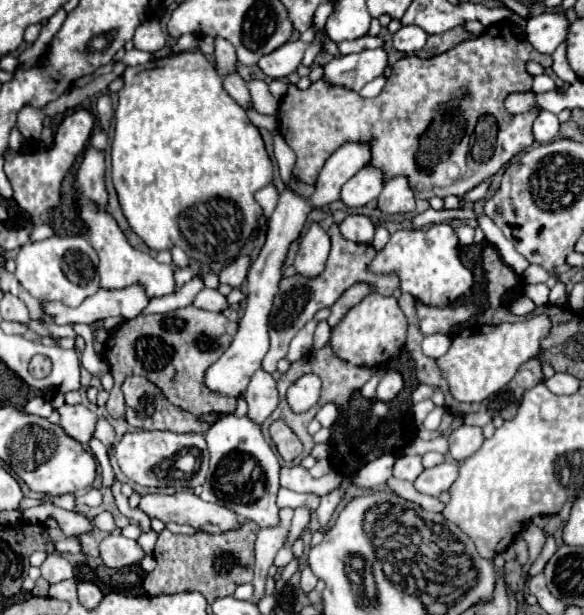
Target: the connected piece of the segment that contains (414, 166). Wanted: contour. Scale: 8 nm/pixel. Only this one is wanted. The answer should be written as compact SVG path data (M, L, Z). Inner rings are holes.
M504 19L504 21L500 21L500 23L496 23L496 25L490 25L490 27L488 27L488 29L486 29L486 31L484 31L484 33L482 33L482 35L480 35L480 37L476 37L476 39L468 39L468 41L462 41L462 43L460 43L460 45L458 45L458 47L454 47L454 49L450 49L450 51L446 51L446 53L442 53L442 55L436 55L436 57L430 57L430 59L420 59L420 57L416 57L416 55L406 55L406 57L402 57L402 59L400 59L400 61L398 61L398 63L394 63L394 67L392 67L392 75L390 75L390 77L388 77L388 79L386 79L386 85L384 85L384 89L382 89L382 93L380 93L380 95L378 95L378 97L374 97L374 99L364 99L364 97L360 97L360 95L358 95L358 93L356 93L356 91L352 91L352 89L346 89L346 87L342 87L342 85L338 85L338 87L334 87L334 85L328 85L328 81L326 81L326 79L324 79L324 77L322 77L322 79L318 79L318 81L314 81L314 83L312 83L312 85L310 85L310 87L308 87L308 89L306 89L306 91L302 91L302 89L298 89L298 87L296 87L296 85L292 85L292 83L290 83L290 85L288 85L288 91L286 91L286 95L284 95L284 99L282 99L282 103L280 103L280 107L278 107L278 129L280 129L280 133L282 133L282 137L284 137L284 139L286 139L286 143L288 143L288 145L290 145L290 149L292 149L292 151L294 151L294 153L296 153L296 165L294 165L294 171L292 171L292 175L294 175L294 177L296 177L296 179L300 179L300 181L302 181L302 183L308 183L308 185L314 185L314 183L316 183L316 177L318 177L318 173L320 173L320 169L322 169L322 167L324 167L324 163L326 163L326 159L328 159L328 157L330 157L330 155L332 155L332 153L334 153L334 151L336 151L336 149L338 149L338 147L340 147L340 145L342 145L342 143L344 143L344 141L370 141L370 143L372 143L372 163L374 163L374 165L376 165L376 167L380 167L380 169L382 169L382 173L384 173L384 177L386 177L386 181L388 181L388 179L390 179L390 177L394 177L394 175L406 175L406 177L408 177L408 179L410 179L410 181L412 181L412 189L416 189L416 197L418 197L418 199L432 199L432 197L448 197L448 195L456 195L456 197L462 197L462 195L466 195L466 193L468 193L468 191L470 191L470 189L474 189L474 187L476 187L476 185L478 185L478 183L482 183L482 181L486 181L486 179L488 179L488 177L492 177L492 175L494 175L494 173L496 173L496 171L498 171L498 169L500 169L500 167L502 167L502 165L506 165L506 163L508 163L508 161L510 161L510 159L512 159L512 157L514 157L514 155L518 155L518 153L522 153L522 151L524 151L524 149L526 149L526 147L530 147L530 145L532 145L532 143L534 143L534 135L532 135L532 123L534 123L534 119L536 119L536 113L526 113L526 115L516 115L516 117L512 117L512 115L508 115L508 113L504 113L504 97L506 97L506 95L508 95L508 93L512 93L512 91L528 91L528 89L530 89L530 81L532 81L532 77L530 77L530 75L528 75L528 73L526 73L526 69L524 69L524 63L526 63L526 61L538 61L538 63L540 63L540 65L544 65L544 67L550 67L550 57L548 57L548 55L542 55L542 53L536 53L536 49L532 49L532 45L528 45L528 41L524 41L524 39L516 39L516 35L514 35L514 31L512 31L512 23L510 23L510 21L508 21L508 19ZM440 117L444 117L444 121L448 121L448 123L450 123L450 137L448 137L448 147L452 147L452 149L450 149L450 153L448 153L448 147L446 147L446 149L444 149L444 151L442 151L442 155L440 155L440 157L436 157L436 159L434 159L434 165L430 165L430 167L428 167L428 165L426 165L426 167L420 167L420 165L418 165L418 161L416 161L416 155L418 155L418 149L420 149L420 141L422 141L422 137L424 137L424 135L426 135L426 131L428 131L428 129L430 129L430 127L432 127L432 123L434 123L434 121L436 121L436 119L440 119Z

